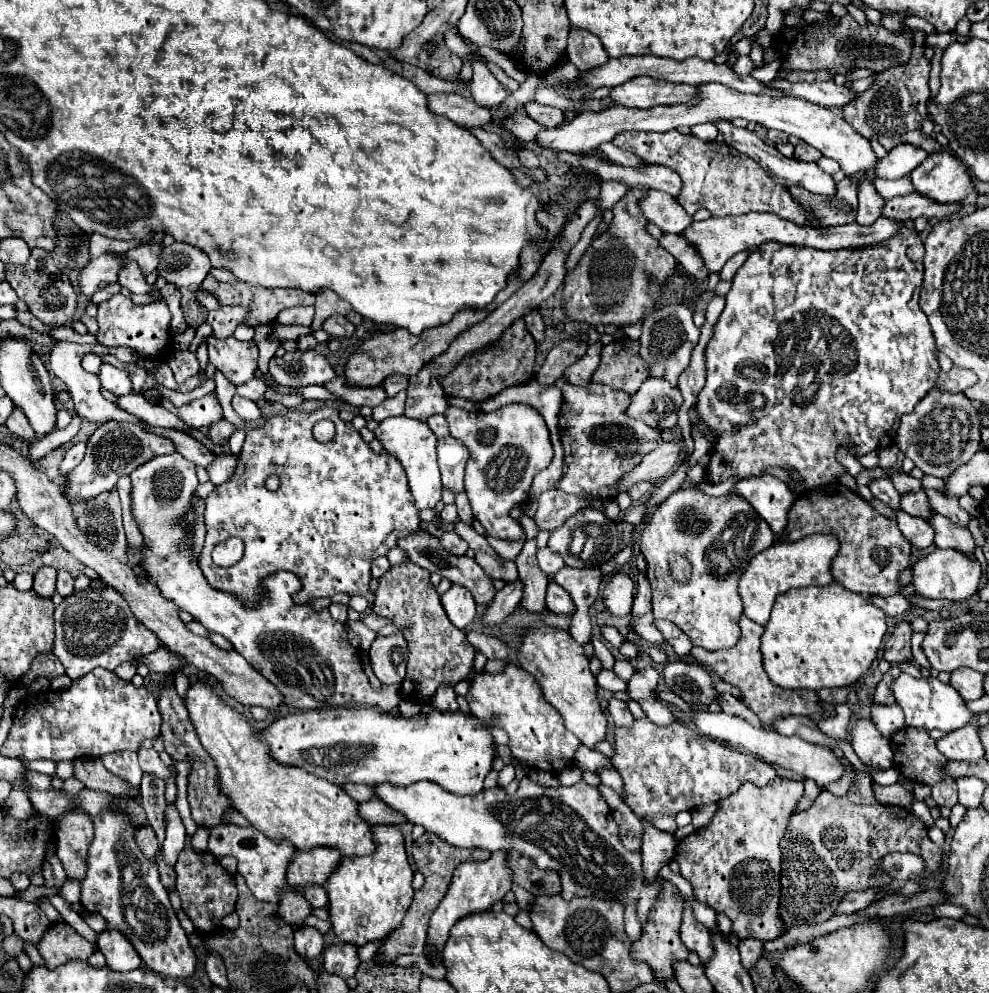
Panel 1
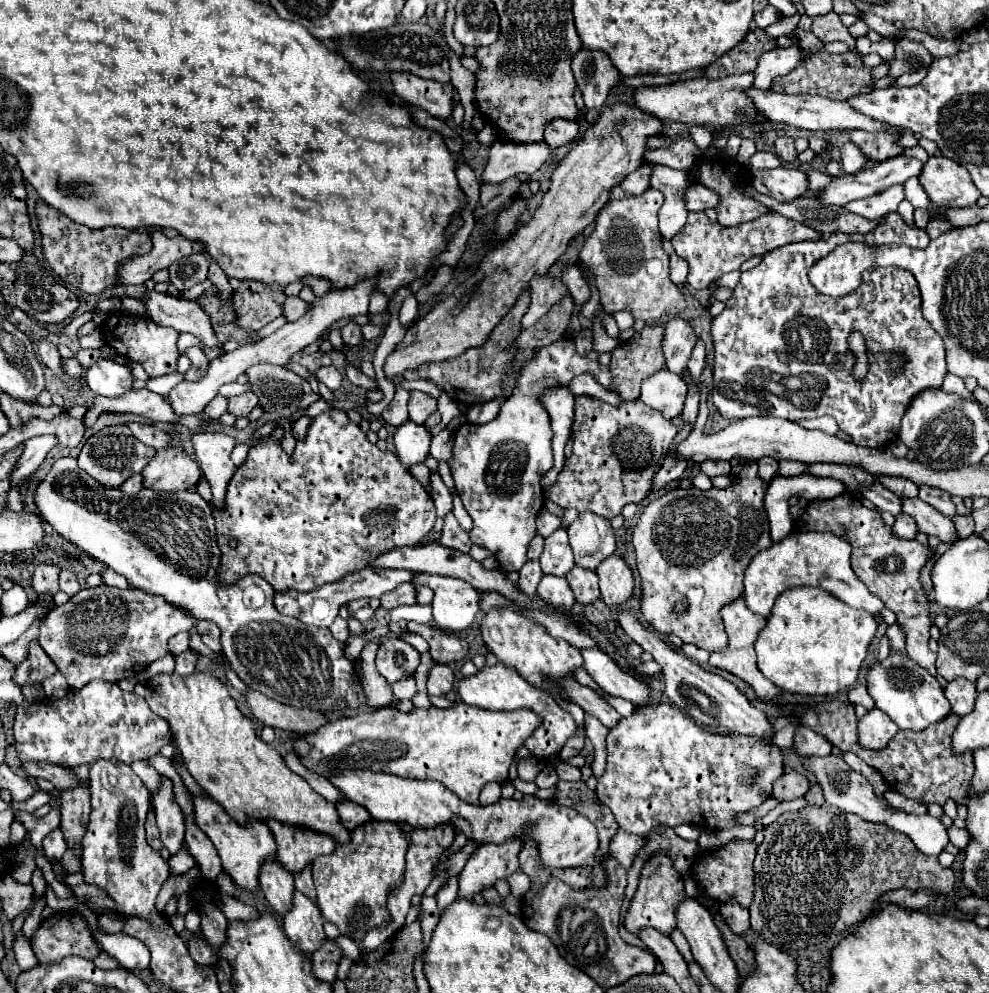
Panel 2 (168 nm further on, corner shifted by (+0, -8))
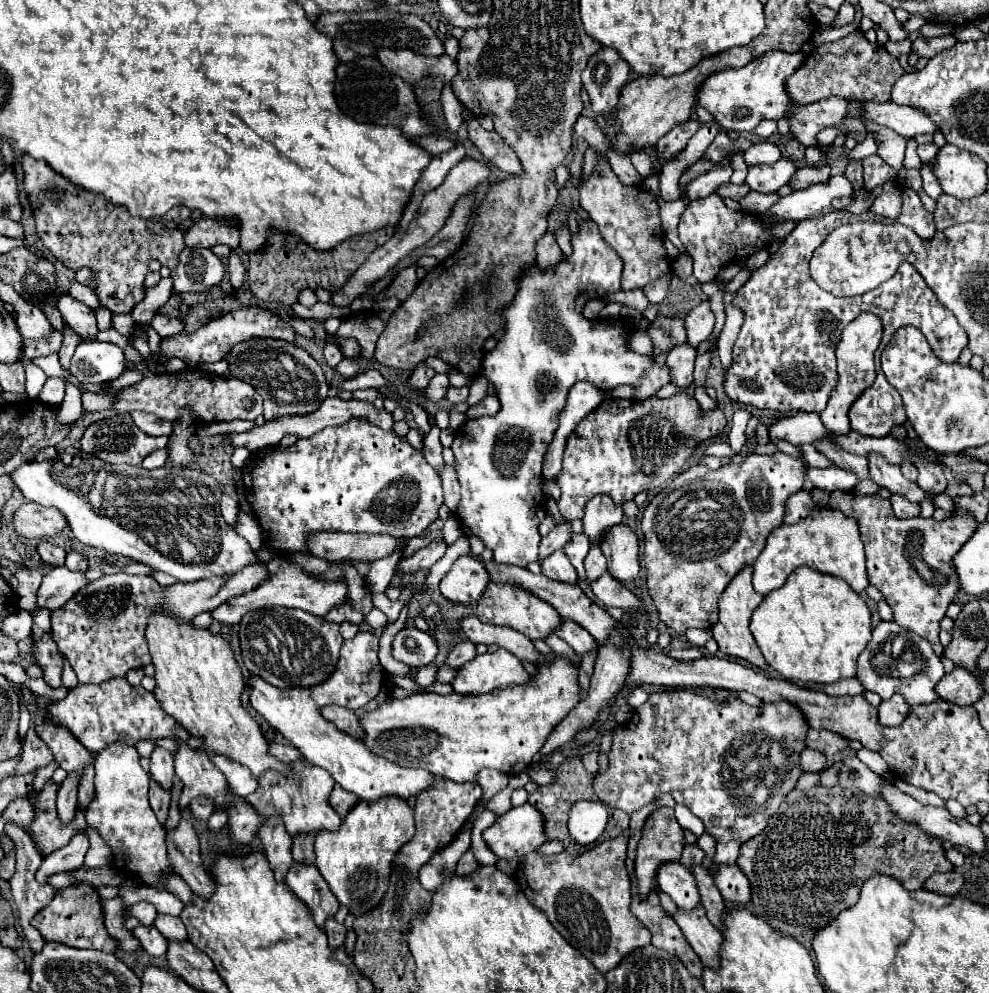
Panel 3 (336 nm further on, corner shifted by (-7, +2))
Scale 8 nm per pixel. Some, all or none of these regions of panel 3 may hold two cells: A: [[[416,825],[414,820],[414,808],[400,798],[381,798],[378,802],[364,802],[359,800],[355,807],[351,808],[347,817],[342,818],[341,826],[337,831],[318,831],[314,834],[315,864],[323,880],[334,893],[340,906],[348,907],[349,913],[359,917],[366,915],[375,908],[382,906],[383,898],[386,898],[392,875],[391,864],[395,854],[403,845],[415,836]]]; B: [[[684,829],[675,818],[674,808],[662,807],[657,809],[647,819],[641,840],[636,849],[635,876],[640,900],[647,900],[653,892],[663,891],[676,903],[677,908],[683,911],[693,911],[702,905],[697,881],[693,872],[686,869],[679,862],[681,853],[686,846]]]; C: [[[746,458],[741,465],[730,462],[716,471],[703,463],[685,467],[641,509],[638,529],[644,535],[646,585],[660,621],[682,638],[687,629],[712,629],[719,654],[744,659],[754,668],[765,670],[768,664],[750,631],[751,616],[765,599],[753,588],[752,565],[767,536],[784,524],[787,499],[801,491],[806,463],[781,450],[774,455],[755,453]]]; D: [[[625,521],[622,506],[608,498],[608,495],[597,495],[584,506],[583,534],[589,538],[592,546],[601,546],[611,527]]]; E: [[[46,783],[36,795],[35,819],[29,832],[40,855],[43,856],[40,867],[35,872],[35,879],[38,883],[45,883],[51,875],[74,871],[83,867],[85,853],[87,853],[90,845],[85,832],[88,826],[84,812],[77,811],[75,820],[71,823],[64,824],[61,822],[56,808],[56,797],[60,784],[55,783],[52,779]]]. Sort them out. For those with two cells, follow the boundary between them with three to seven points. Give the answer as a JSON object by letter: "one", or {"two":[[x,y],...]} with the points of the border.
{"A":"one","B":{"two":[[678,862],[664,863],[656,872],[656,879],[660,890]]},"C":{"two":[[751,567],[745,566],[718,596],[718,620],[712,629]]},"D":"one","E":{"two":[[84,831],[78,831],[69,842],[43,856]]}}

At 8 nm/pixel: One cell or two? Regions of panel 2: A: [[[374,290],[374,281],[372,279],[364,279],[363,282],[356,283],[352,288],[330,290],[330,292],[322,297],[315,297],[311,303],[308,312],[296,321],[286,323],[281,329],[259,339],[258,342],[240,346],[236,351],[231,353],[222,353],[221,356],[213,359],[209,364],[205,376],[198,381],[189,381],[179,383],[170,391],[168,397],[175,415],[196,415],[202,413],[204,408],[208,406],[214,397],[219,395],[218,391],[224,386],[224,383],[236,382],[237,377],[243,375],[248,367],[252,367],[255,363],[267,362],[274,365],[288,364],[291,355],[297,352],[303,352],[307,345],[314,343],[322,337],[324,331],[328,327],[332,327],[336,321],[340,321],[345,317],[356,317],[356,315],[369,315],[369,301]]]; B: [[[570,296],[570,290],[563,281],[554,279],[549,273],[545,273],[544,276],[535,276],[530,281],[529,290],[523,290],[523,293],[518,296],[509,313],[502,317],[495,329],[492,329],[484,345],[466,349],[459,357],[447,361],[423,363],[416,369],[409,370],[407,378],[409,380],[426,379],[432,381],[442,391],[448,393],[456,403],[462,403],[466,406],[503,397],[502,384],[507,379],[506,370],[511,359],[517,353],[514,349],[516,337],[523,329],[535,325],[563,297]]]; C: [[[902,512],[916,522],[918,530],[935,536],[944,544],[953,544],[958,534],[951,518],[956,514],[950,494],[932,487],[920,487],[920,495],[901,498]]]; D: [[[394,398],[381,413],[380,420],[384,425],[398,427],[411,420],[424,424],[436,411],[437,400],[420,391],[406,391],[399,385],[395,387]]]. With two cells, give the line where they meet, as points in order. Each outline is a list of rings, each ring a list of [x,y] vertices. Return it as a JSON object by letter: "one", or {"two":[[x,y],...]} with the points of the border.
{"A":"one","B":{"two":[[529,290],[530,301],[520,319],[520,325],[523,328]]},"C":{"two":[[917,497],[934,507],[950,518]]},"D":{"two":[[412,391],[409,394],[406,406],[409,419]]}}

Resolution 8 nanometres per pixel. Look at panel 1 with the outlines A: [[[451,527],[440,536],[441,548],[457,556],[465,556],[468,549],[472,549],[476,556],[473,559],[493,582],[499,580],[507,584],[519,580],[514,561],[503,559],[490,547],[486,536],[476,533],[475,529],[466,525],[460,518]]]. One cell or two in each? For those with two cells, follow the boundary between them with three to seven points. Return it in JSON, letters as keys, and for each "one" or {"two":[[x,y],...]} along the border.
{"A":{"two":[[451,528],[459,534],[469,547]]}}

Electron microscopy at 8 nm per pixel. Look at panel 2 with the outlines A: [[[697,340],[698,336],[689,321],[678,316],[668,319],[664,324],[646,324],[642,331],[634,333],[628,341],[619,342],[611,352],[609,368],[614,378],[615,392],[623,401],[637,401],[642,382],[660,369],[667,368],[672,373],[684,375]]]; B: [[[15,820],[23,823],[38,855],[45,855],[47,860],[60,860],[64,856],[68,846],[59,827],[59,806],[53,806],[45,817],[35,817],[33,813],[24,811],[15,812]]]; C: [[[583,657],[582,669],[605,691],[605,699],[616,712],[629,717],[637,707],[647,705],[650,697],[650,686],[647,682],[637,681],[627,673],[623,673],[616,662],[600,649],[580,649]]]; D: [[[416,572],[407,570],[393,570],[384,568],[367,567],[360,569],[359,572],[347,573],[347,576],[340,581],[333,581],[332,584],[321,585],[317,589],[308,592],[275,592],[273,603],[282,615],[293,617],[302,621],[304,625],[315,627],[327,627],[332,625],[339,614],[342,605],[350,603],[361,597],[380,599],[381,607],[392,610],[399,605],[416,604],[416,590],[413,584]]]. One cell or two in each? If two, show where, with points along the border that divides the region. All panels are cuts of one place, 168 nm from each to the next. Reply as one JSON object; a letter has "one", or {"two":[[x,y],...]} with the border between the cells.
{"A":{"two":[[664,324],[660,347],[663,352],[665,367]]},"B":{"two":[[58,827],[54,828],[42,840],[42,851],[44,854]]},"C":{"two":[[605,692],[629,700],[637,706]]},"D":{"two":[[412,583],[400,583],[391,591],[384,592],[380,598]]}}

